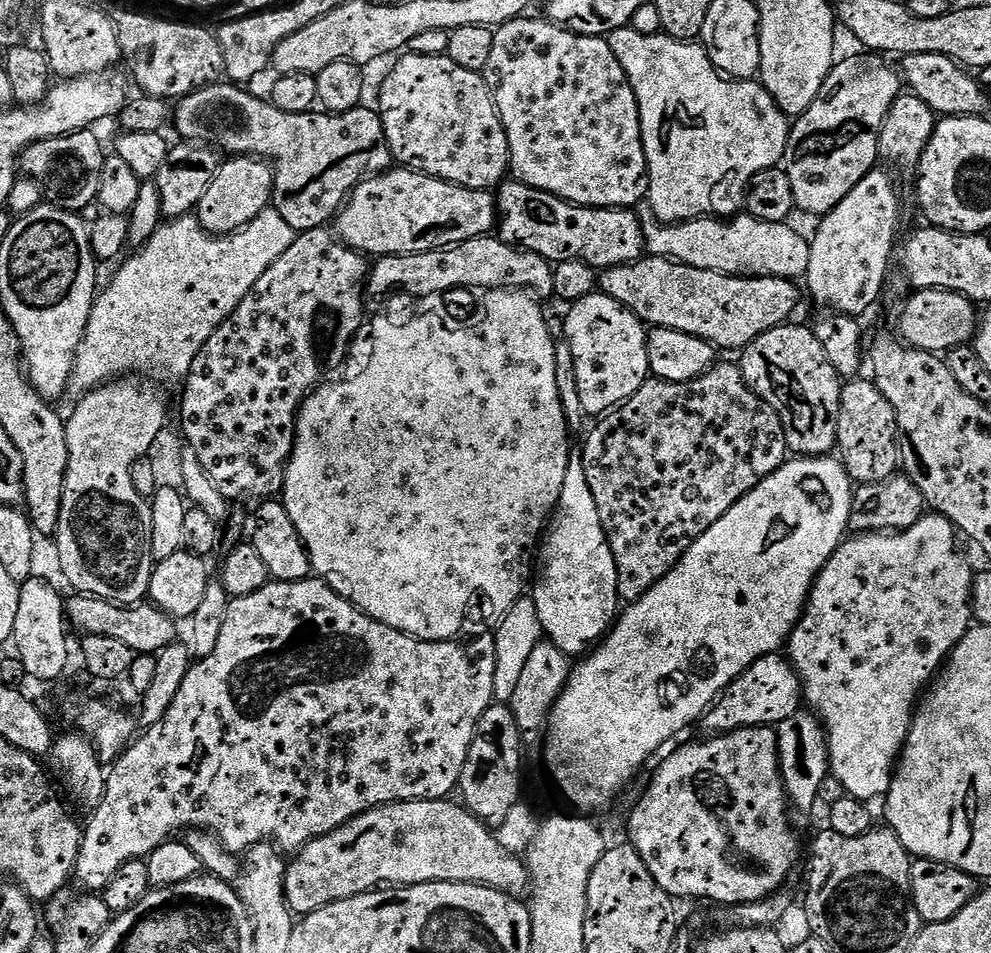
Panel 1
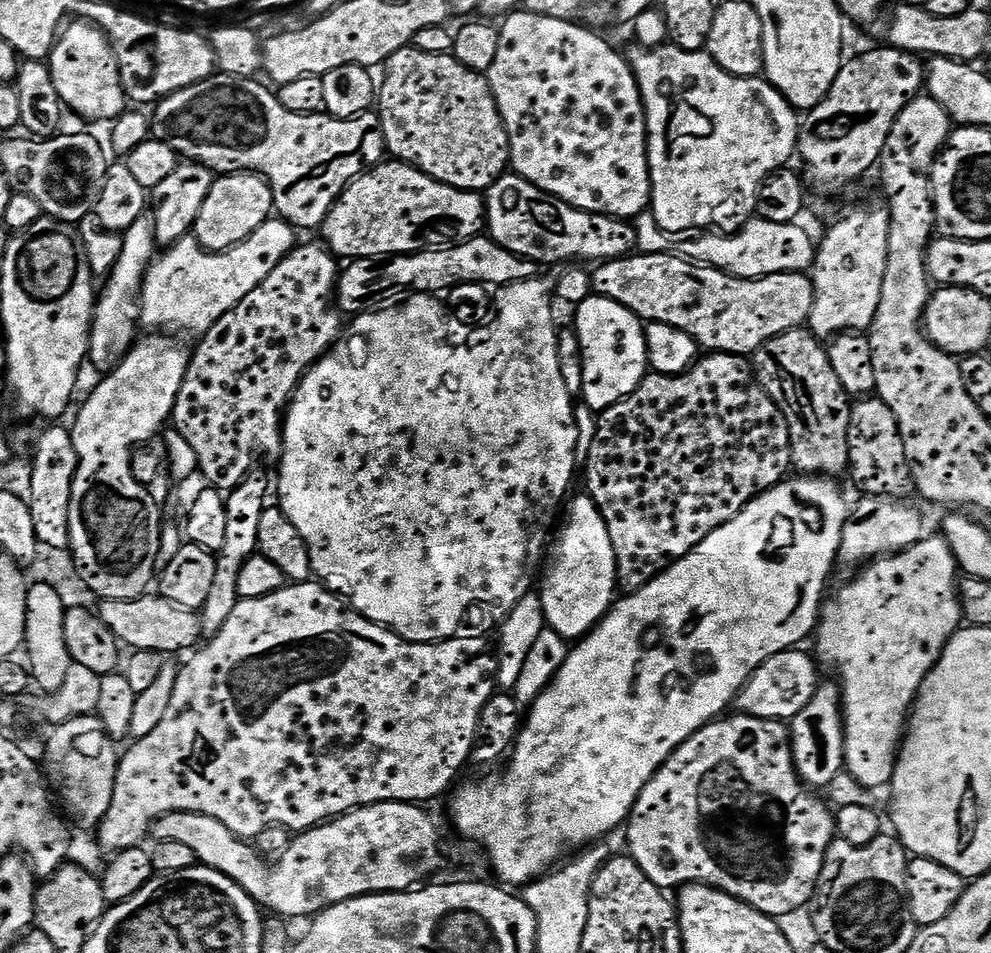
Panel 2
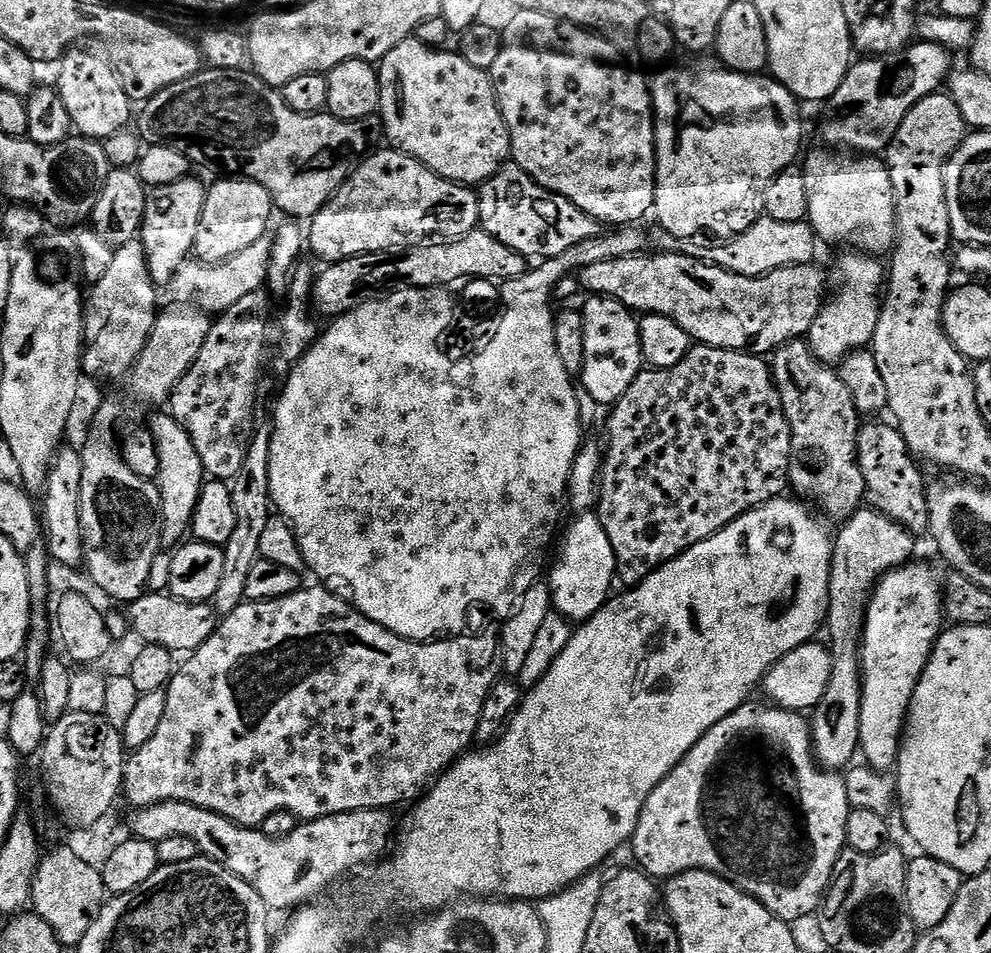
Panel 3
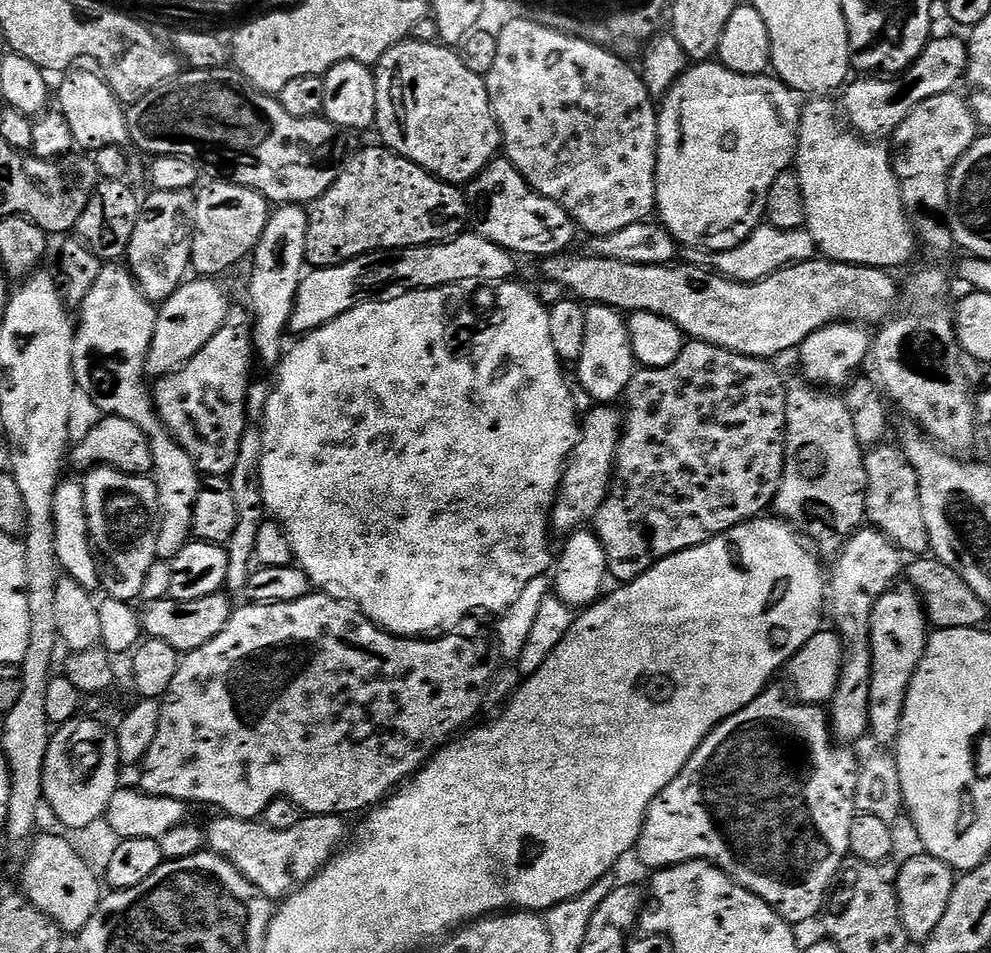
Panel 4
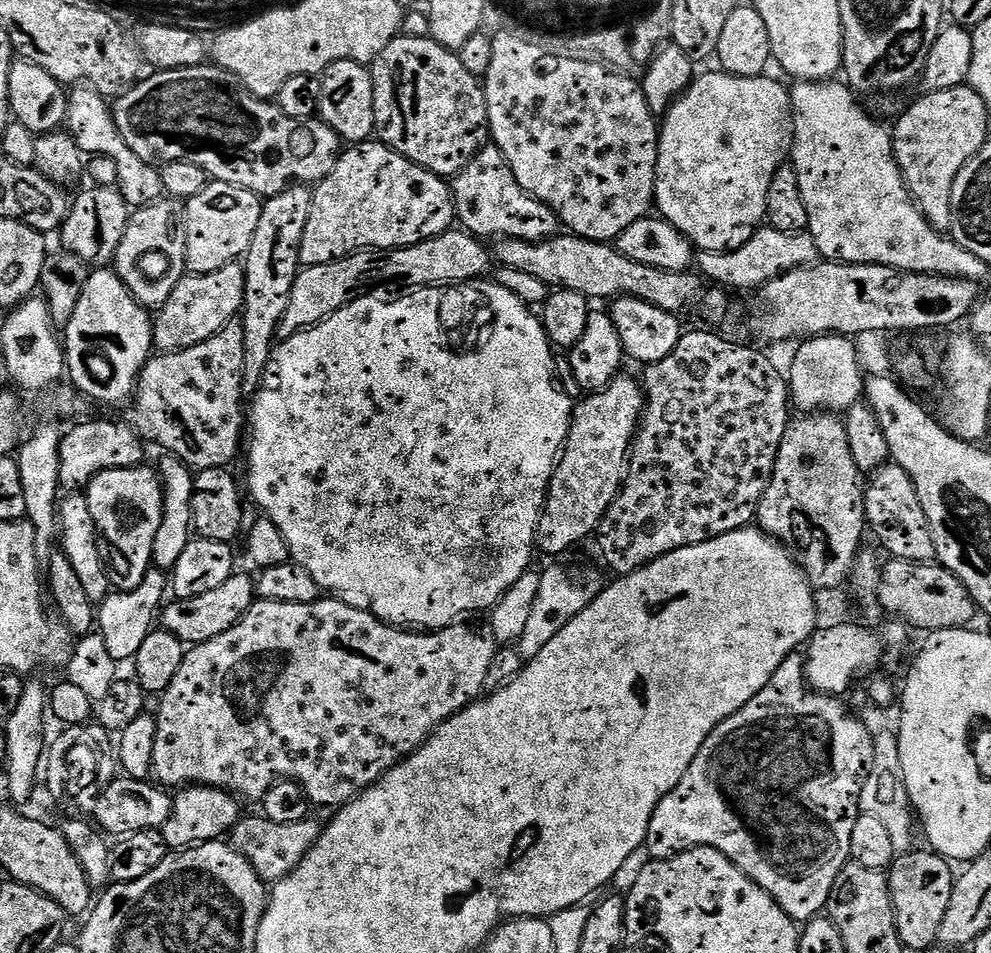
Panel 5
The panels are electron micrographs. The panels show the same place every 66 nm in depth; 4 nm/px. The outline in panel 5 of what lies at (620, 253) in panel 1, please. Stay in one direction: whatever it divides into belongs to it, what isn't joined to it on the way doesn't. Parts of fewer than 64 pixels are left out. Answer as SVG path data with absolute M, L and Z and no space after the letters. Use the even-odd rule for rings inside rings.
M489 142L467 166L451 177L452 201L456 203L457 221L477 238L518 238L526 242L550 240L561 231L560 220L540 200L534 199L514 178L502 150Z

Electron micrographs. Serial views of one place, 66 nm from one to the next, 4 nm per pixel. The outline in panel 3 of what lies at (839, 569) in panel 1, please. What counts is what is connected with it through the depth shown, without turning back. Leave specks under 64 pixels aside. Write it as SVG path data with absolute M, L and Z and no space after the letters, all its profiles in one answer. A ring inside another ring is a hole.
M916 563L903 564L876 583L864 615L864 637L860 642L860 678L864 685L859 751L868 759L867 767L877 770L892 770L898 763L912 691L946 624L941 577L940 580L936 577L930 565Z

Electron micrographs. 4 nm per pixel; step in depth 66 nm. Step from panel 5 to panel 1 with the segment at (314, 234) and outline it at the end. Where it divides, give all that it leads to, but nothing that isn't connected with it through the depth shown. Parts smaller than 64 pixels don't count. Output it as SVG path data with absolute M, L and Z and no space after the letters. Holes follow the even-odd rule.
M403 166L361 180L334 220L334 228L340 239L368 258L437 252L440 248L450 248L479 236L487 236L497 224L496 197L491 191L463 188Z

